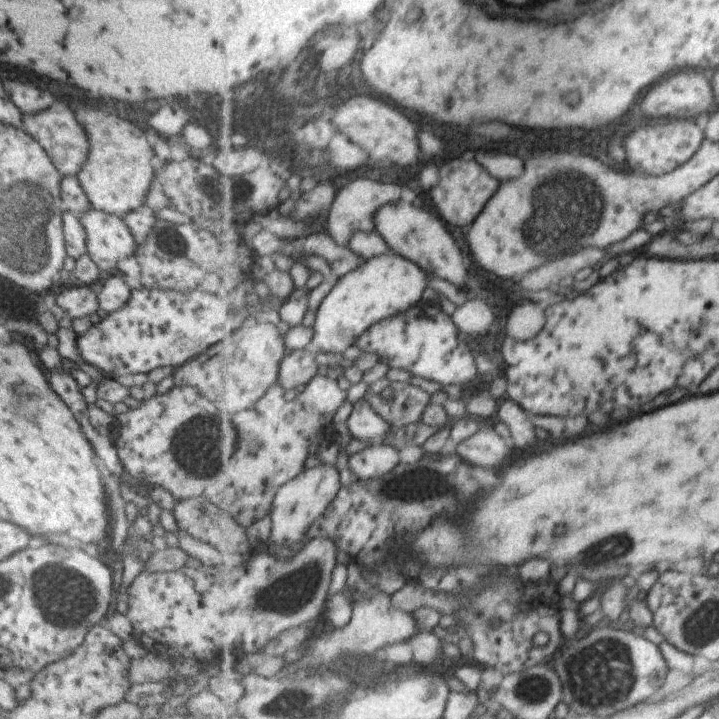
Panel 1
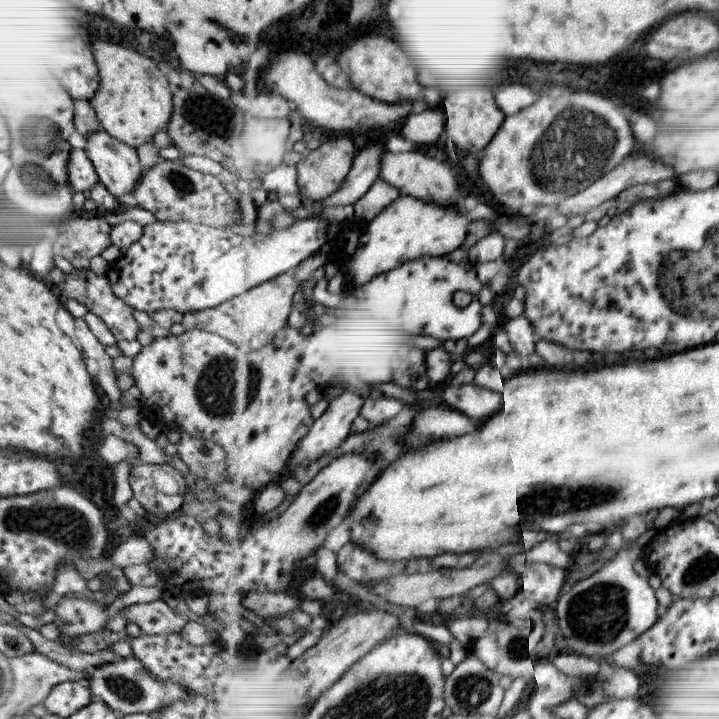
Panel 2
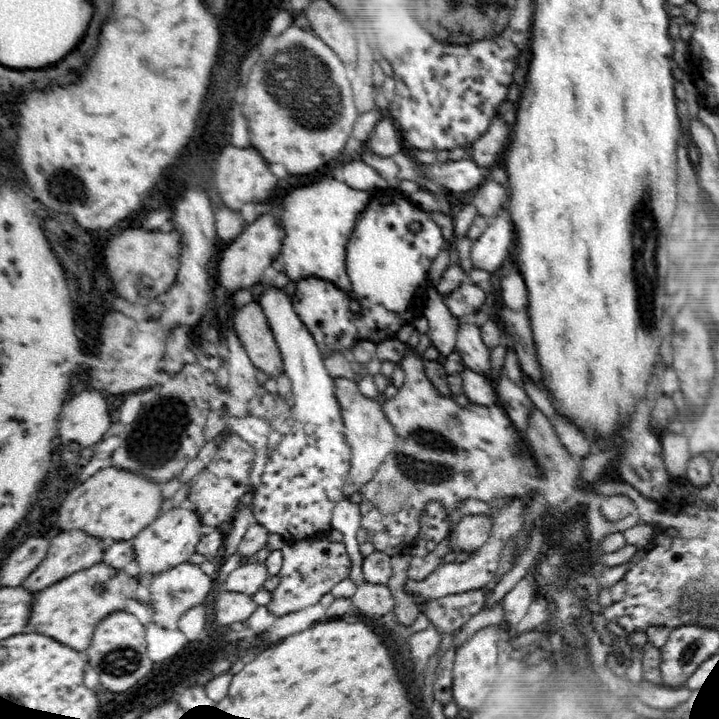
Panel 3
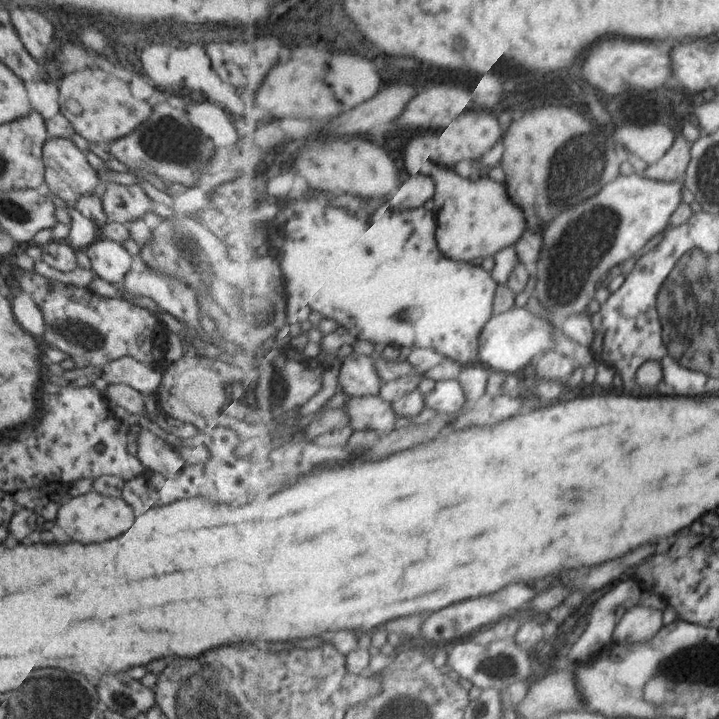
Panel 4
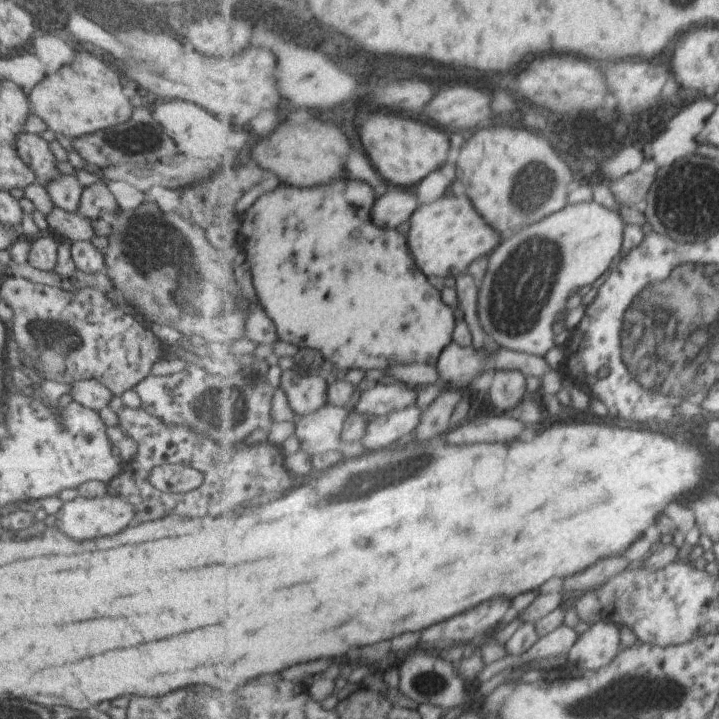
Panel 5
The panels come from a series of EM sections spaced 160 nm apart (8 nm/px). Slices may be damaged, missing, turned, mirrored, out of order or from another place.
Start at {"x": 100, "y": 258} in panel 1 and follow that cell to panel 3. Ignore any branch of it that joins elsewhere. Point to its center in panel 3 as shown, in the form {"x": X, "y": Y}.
{"x": 171, "y": 540}

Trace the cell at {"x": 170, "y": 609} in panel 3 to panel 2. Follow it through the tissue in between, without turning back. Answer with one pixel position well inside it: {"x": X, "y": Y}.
{"x": 81, "y": 176}

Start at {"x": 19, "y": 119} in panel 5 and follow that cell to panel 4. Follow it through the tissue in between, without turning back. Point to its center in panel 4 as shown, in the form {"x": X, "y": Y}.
{"x": 8, "y": 157}

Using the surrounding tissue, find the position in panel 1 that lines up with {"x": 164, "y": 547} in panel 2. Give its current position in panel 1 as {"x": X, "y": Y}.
{"x": 155, "y": 601}

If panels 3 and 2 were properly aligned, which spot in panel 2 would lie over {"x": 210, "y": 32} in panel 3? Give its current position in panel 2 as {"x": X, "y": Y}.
{"x": 595, "y": 45}

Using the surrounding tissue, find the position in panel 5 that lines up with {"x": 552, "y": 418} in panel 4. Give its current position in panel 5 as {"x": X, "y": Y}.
{"x": 514, "y": 442}

